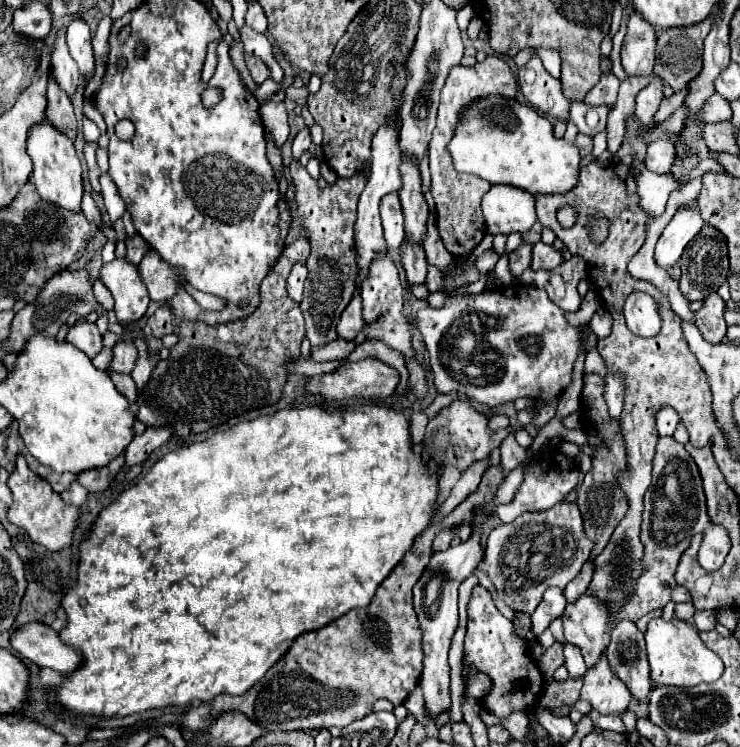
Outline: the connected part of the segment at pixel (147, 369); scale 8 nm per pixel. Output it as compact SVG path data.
M137 338L137 340L135 340L135 346L137 346L139 356L133 370L131 370L131 378L135 380L137 388L141 388L141 384L145 384L145 382L149 380L149 374L151 374L154 364L148 358L147 348L145 348L145 340L143 340L143 338Z

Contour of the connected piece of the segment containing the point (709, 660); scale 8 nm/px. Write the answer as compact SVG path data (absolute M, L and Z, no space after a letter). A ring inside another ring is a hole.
M655 618L647 624L645 632L645 644L647 644L647 658L651 668L651 682L653 686L679 686L679 688L693 688L701 682L715 682L721 672L723 664L711 652L705 644L701 644L699 632L693 624L687 624L683 620L663 620Z

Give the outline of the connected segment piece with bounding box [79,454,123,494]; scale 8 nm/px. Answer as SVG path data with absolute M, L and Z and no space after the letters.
M123 454L117 456L111 464L107 464L103 470L87 470L83 474L79 474L79 484L89 492L89 494L95 494L95 492L101 492L105 490L113 480L113 476L117 476L117 472L121 470L123 466Z

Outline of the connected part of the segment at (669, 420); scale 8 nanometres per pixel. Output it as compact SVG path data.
M661 408L657 412L659 436L673 436L677 424L679 424L679 416L677 416L677 412L673 408Z

